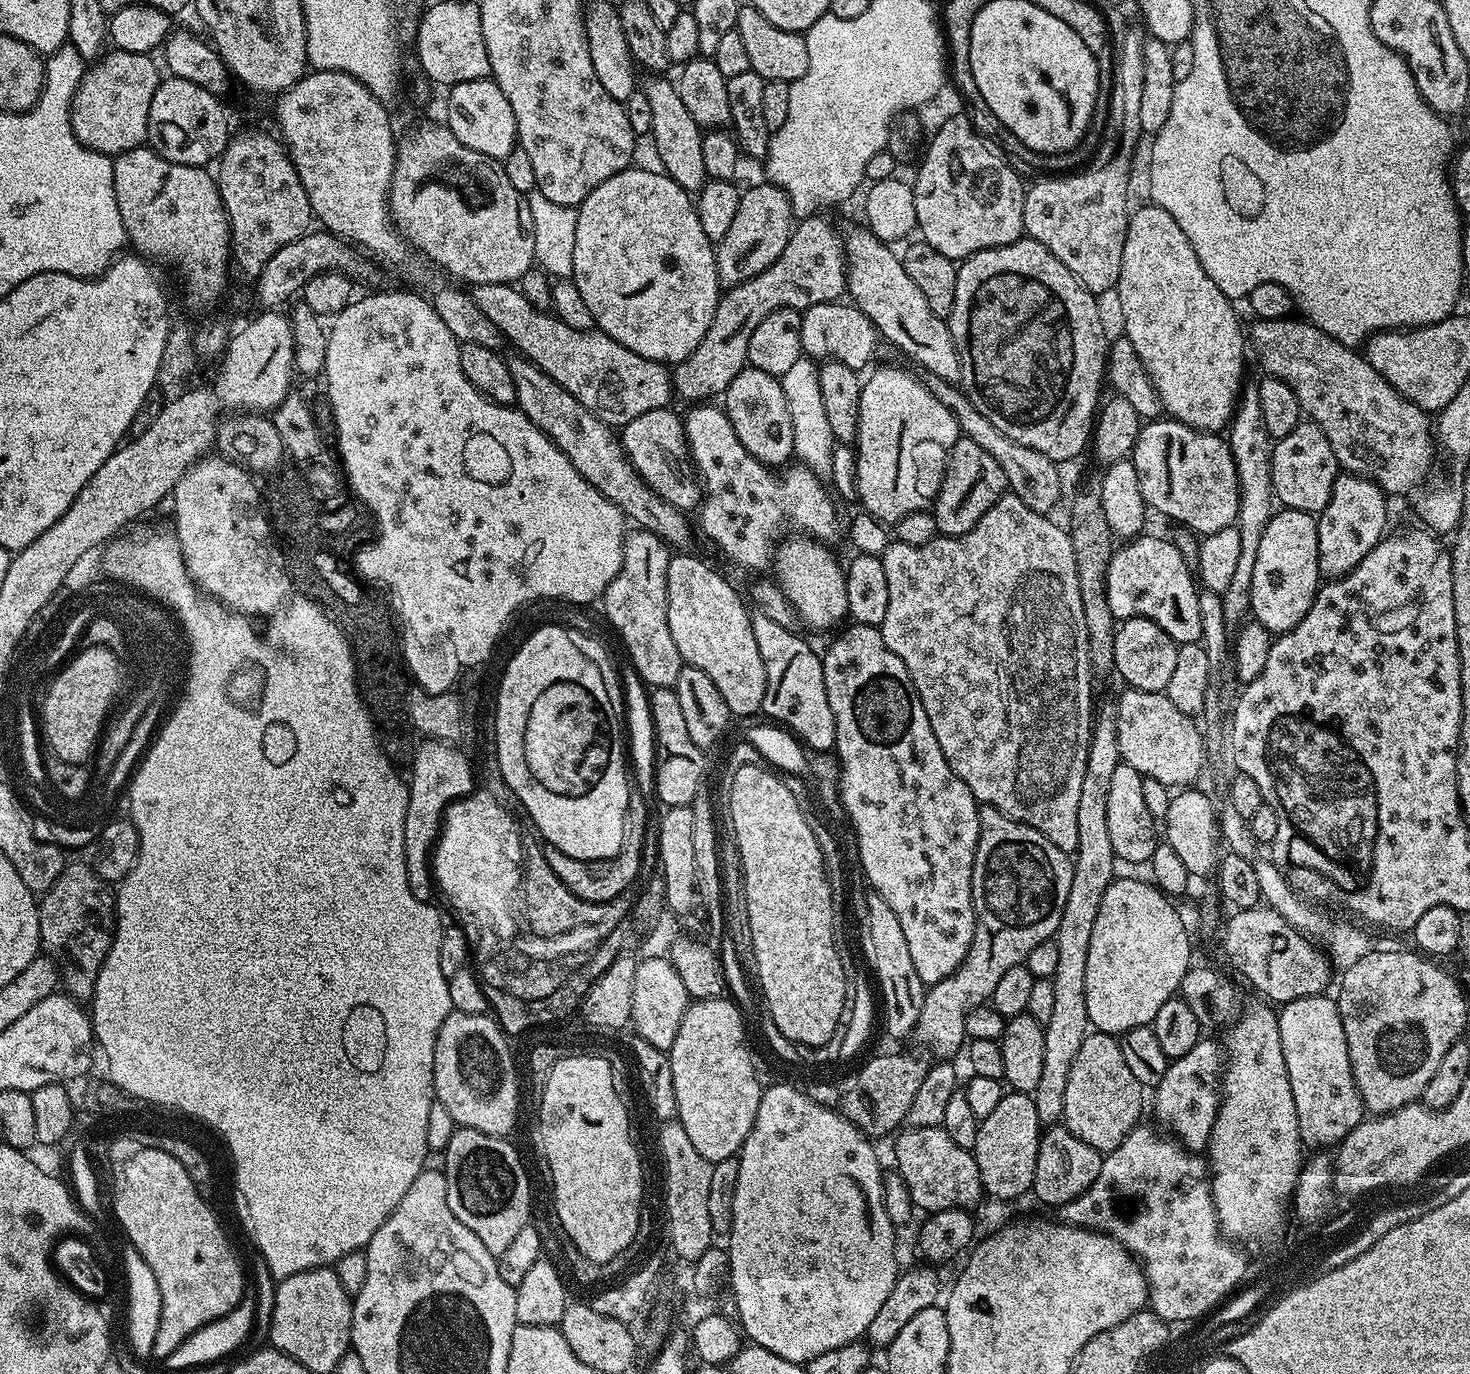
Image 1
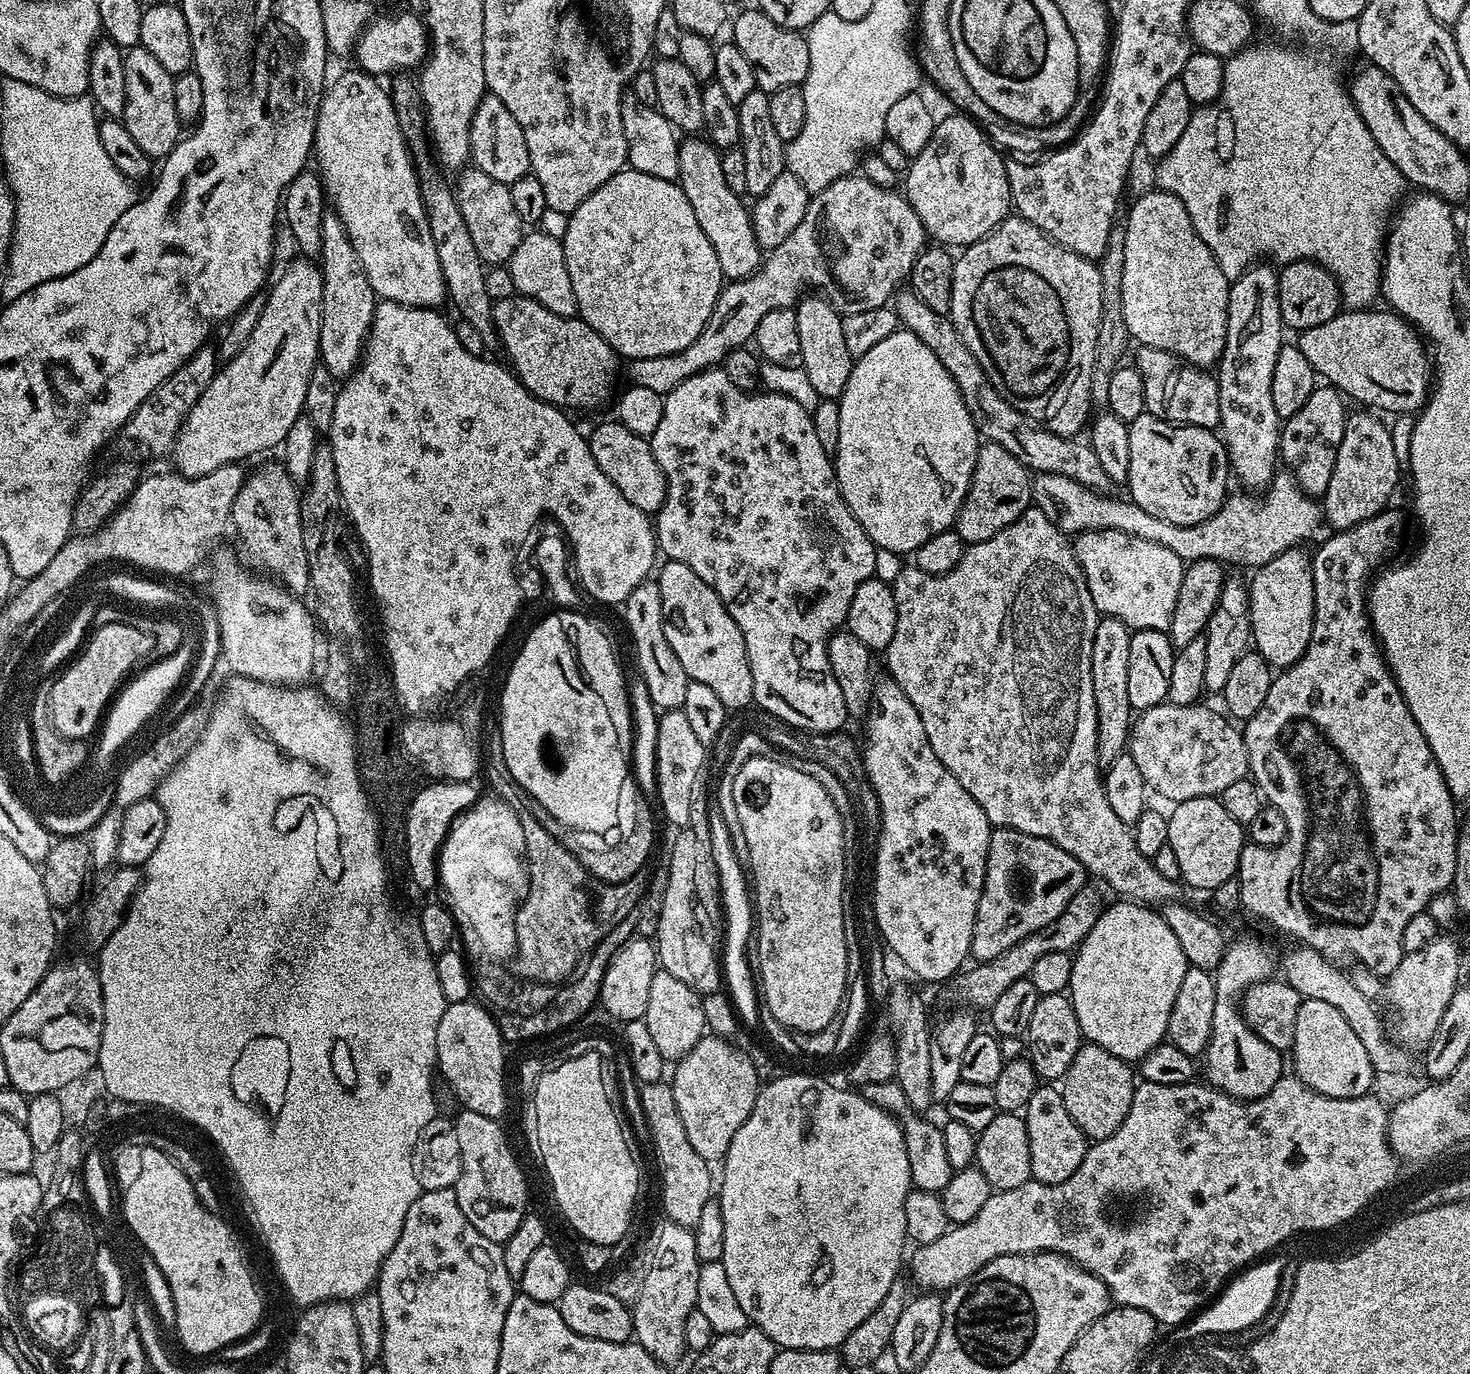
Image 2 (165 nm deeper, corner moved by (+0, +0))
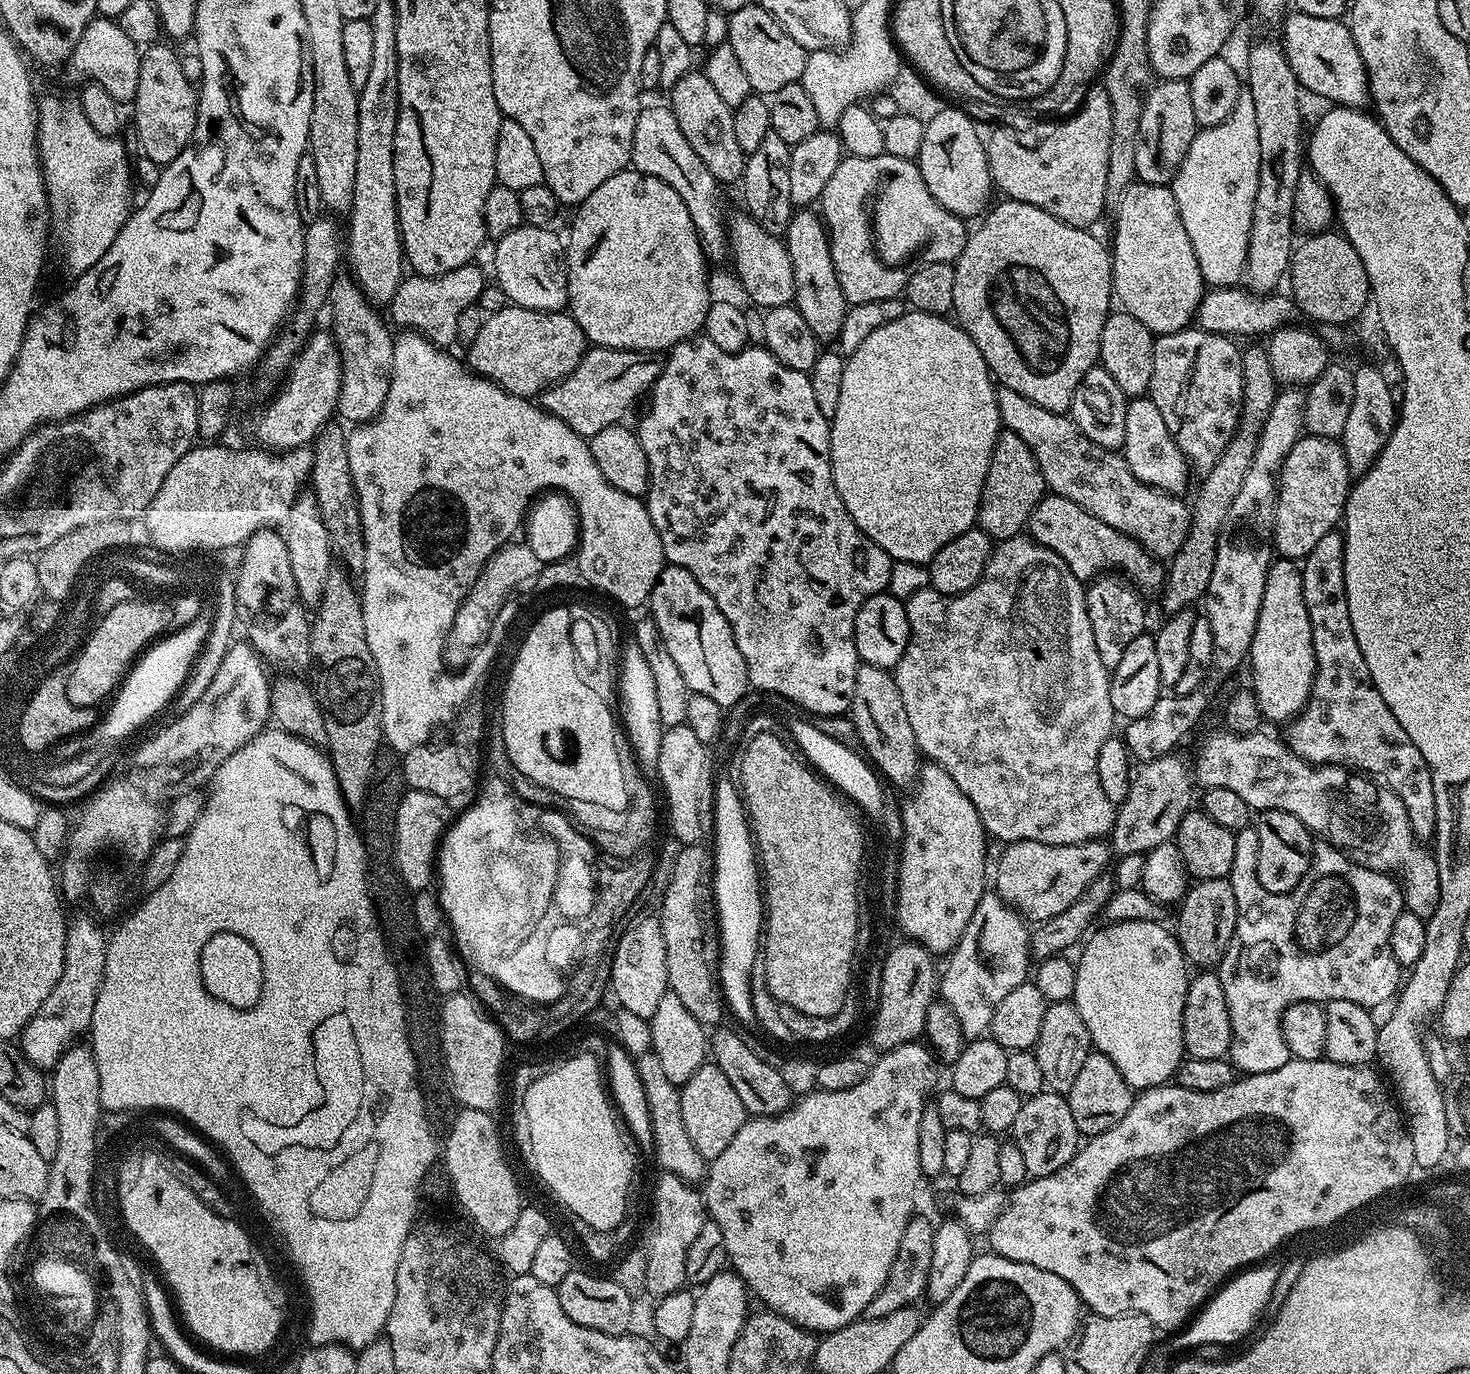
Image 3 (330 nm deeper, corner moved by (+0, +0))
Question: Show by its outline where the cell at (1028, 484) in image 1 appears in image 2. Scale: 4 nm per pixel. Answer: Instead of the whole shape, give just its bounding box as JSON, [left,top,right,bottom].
[1032,470,1322,570]

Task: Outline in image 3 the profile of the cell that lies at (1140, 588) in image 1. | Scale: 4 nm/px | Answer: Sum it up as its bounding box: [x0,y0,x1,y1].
[1027,494,1166,593]

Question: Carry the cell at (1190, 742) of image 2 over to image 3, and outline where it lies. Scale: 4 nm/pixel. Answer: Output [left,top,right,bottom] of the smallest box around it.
[1194,730,1440,917]

